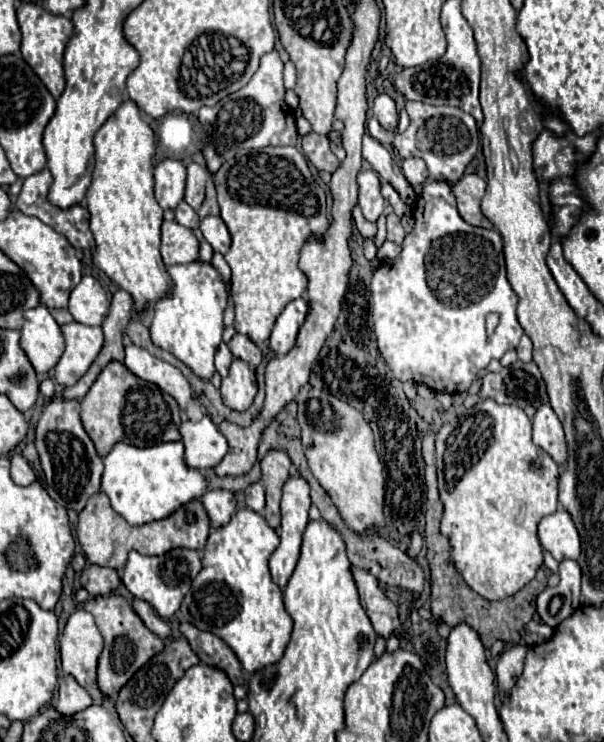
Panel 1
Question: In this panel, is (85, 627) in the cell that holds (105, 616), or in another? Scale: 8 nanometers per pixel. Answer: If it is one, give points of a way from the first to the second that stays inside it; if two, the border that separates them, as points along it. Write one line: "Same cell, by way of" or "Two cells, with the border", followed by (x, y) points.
Two cells, with the border (81, 607), (92, 614), (98, 630), (102, 633), (104, 647), (99, 657), (97, 681), (99, 689), (107, 696), (107, 700)

